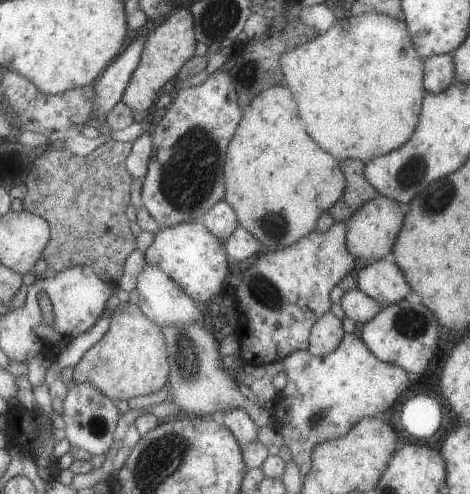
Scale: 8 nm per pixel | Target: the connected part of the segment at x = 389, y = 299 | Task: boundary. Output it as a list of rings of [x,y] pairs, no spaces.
[[[385,259],[370,264],[357,275],[359,289],[381,304],[400,302],[412,293],[402,269]]]

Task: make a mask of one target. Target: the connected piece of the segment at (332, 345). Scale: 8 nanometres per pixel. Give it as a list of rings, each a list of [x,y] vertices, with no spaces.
[[[332,312],[319,318],[311,328],[309,336],[310,354],[321,357],[334,352],[344,336],[342,320]]]

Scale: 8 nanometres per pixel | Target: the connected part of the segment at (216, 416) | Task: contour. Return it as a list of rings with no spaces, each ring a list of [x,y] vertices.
[[[230,409],[221,413],[214,413],[212,418],[218,424],[227,426],[237,438],[241,447],[258,440],[260,427],[244,409]]]

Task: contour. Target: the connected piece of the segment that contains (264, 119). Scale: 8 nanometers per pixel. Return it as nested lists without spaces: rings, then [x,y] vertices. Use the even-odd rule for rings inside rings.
[[[284,84],[267,88],[258,94],[248,108],[243,108],[243,117],[230,141],[223,168],[225,201],[234,209],[239,224],[254,234],[254,238],[262,242],[266,250],[292,246],[316,230],[318,218],[342,198],[347,187],[340,164],[306,134],[302,117],[298,116],[296,108],[292,91]]]

